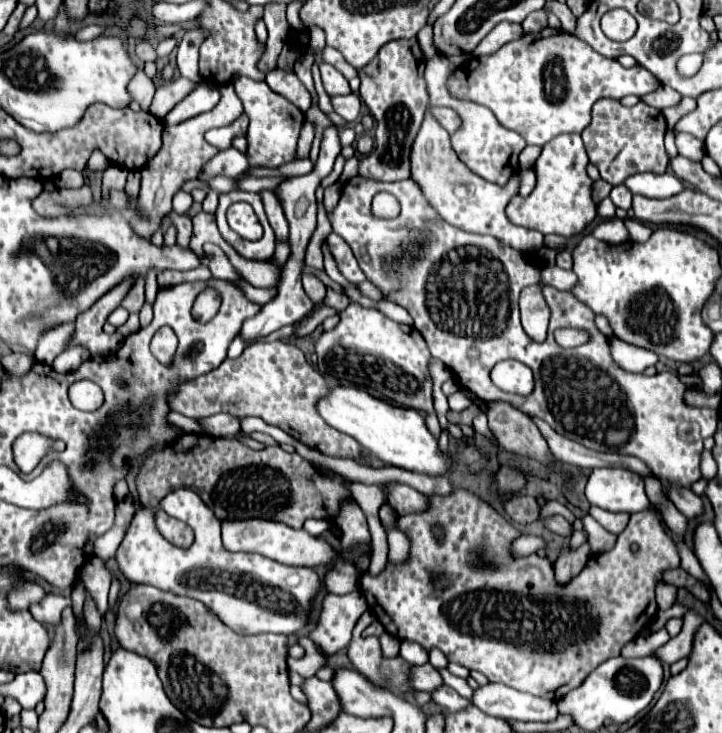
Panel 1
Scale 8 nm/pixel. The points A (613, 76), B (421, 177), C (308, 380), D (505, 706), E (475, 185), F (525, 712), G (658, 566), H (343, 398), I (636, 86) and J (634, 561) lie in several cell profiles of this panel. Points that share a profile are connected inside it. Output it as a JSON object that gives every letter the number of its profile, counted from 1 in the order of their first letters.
{"A":1,"B":2,"C":3,"D":4,"E":2,"F":4,"G":5,"H":6,"I":1,"J":5}

